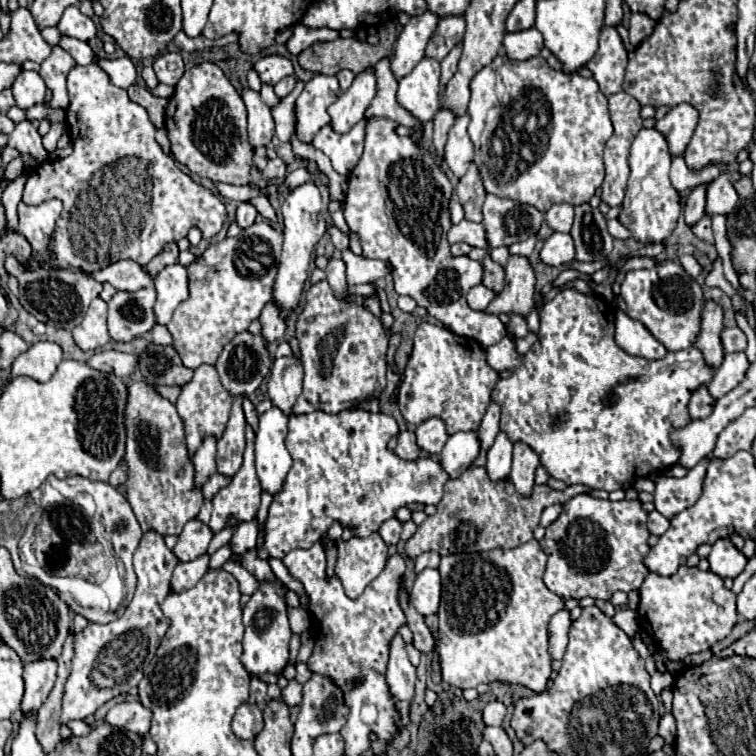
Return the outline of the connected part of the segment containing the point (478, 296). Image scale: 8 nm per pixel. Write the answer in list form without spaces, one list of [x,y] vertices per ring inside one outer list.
[[[476,285],[474,289],[470,289],[466,299],[468,299],[468,305],[472,309],[480,309],[482,311],[482,309],[486,309],[490,305],[492,299],[496,299],[496,291],[492,291],[492,289],[484,287],[484,285]]]

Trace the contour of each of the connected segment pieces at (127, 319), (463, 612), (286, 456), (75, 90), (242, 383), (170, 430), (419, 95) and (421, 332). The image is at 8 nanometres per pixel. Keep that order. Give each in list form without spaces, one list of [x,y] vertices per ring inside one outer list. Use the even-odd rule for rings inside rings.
[[[142,287],[134,293],[118,291],[108,301],[108,333],[116,343],[130,343],[156,325],[156,289]]]
[[[536,539],[514,549],[492,549],[484,553],[454,553],[442,557],[438,567],[442,575],[442,603],[438,629],[438,655],[442,679],[458,689],[476,687],[480,683],[522,685],[534,693],[542,693],[552,673],[552,657],[548,645],[548,623],[554,613],[564,607],[564,599],[550,593],[542,581],[546,571],[546,553]]]
[[[278,407],[260,415],[260,427],[256,431],[256,473],[262,489],[278,493],[282,481],[292,467],[292,457],[284,445],[288,433],[288,415]]]
[[[98,65],[74,67],[68,73],[68,95],[70,105],[66,109],[66,129],[74,151],[70,157],[56,161],[48,159],[40,163],[38,169],[32,169],[22,195],[26,204],[37,205],[52,197],[64,203],[50,241],[54,265],[90,273],[94,271],[94,255],[100,267],[118,259],[132,259],[138,265],[148,265],[168,243],[184,239],[192,227],[198,227],[204,239],[212,239],[224,227],[228,215],[222,199],[178,169],[176,161],[156,143],[156,127],[148,119],[146,109],[130,101],[126,89],[112,85]]]
[[[244,331],[224,345],[214,367],[230,395],[250,395],[270,373],[272,359],[264,337]]]
[[[132,379],[128,383],[128,403],[126,403],[126,453],[124,453],[124,465],[126,465],[126,497],[128,503],[134,509],[134,515],[144,531],[154,529],[160,535],[180,535],[184,525],[194,519],[204,503],[202,489],[194,483],[194,463],[190,459],[190,453],[186,449],[186,433],[184,433],[184,421],[178,415],[176,407],[162,397],[150,383],[142,379]]]
[[[424,57],[398,81],[398,103],[418,121],[426,123],[440,109],[440,61]]]
[[[422,323],[414,335],[414,349],[404,369],[398,395],[400,411],[414,425],[430,417],[442,417],[448,433],[478,429],[498,379],[498,373],[486,365],[484,349],[478,341],[450,333],[446,327]]]

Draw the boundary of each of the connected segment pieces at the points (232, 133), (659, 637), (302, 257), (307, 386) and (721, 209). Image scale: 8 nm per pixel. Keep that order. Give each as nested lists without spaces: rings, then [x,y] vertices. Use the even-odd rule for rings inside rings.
[[[200,63],[182,75],[166,109],[166,129],[174,159],[190,171],[216,183],[250,183],[254,147],[248,141],[246,107],[240,93],[214,63]]]
[[[682,565],[674,575],[662,577],[650,573],[640,587],[640,605],[638,605],[638,623],[642,629],[648,629],[658,649],[670,661],[682,661],[686,655],[708,651],[714,643],[730,635],[732,627],[738,623],[736,611],[736,593],[724,587],[724,579],[712,571],[700,571],[698,567]]]
[[[304,183],[294,189],[284,205],[282,205],[282,223],[284,223],[284,251],[278,265],[278,277],[274,283],[274,301],[282,307],[282,315],[286,317],[300,301],[304,281],[308,277],[308,267],[312,261],[312,251],[322,235],[328,231],[328,223],[322,215],[322,195],[316,183]]]
[[[318,281],[306,291],[306,305],[296,321],[296,339],[300,341],[304,387],[294,403],[292,415],[324,411],[338,415],[364,401],[376,399],[386,387],[386,347],[388,335],[364,305],[366,297],[352,295],[338,299],[328,281]]]
[[[722,171],[706,191],[706,215],[724,213],[728,215],[738,201],[738,193],[734,189],[734,179],[730,171]]]

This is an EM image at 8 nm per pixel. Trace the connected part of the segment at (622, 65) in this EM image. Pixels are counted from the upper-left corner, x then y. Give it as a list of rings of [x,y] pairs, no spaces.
[[[604,25],[600,31],[600,47],[586,67],[592,71],[594,79],[600,85],[600,91],[606,97],[622,91],[626,65],[628,65],[628,53],[622,45],[616,27]]]

